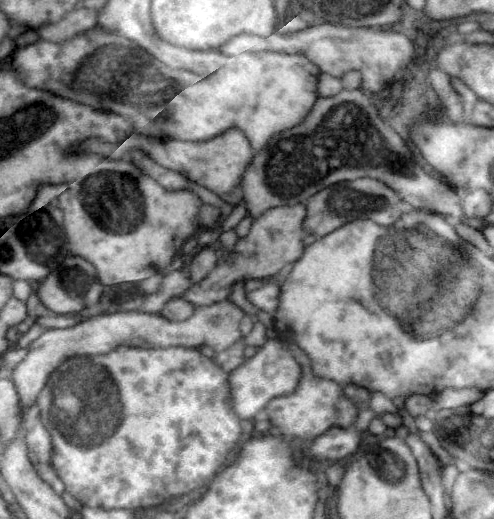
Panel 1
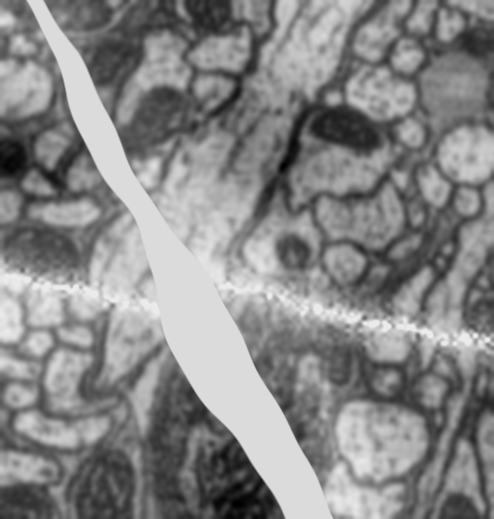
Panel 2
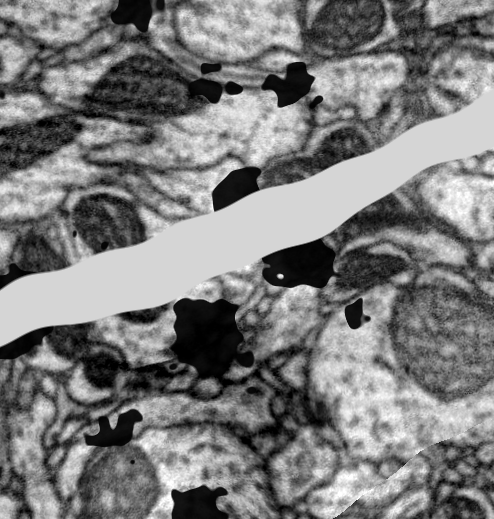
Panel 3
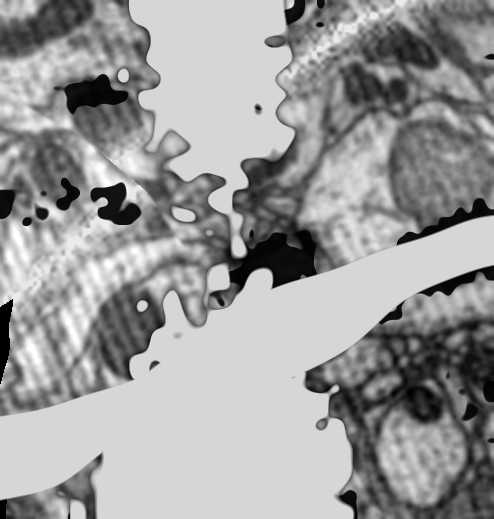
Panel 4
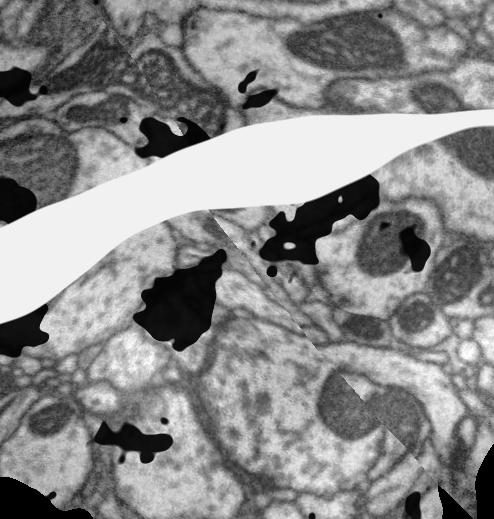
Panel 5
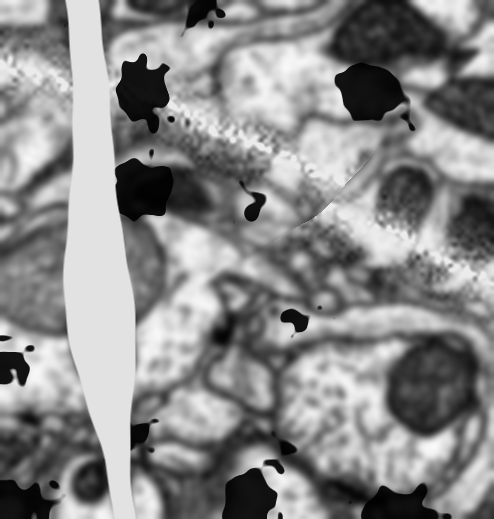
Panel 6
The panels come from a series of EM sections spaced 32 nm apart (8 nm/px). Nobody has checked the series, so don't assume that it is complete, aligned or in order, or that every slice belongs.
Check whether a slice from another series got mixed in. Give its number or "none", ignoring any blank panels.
2

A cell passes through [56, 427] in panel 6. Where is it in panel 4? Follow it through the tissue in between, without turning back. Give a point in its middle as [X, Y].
[454, 341]

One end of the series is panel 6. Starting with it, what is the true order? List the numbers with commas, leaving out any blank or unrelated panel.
6, 3, 1, 5, 4

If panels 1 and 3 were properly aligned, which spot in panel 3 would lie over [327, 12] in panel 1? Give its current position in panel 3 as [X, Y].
[322, 48]

